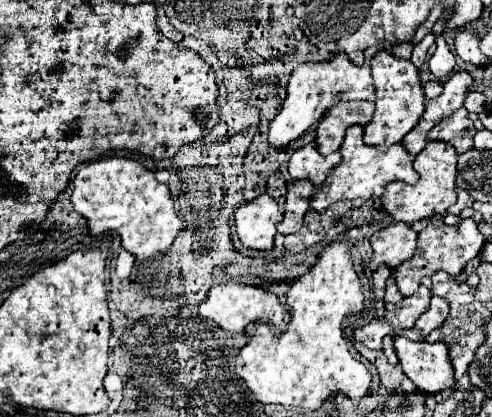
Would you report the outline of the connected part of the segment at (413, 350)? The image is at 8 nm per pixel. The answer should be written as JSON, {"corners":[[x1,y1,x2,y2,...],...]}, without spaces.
{"corners":[[394,335,394,349,402,371,420,391,434,395,456,385,448,349,442,341,410,341,402,335]]}

